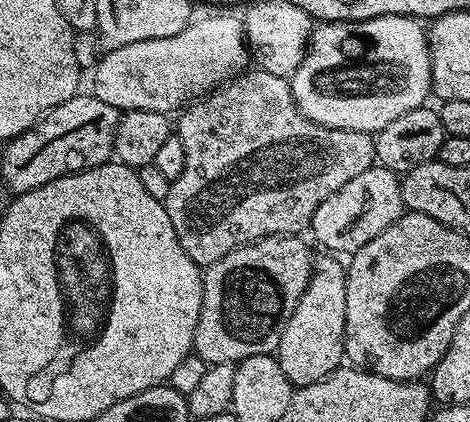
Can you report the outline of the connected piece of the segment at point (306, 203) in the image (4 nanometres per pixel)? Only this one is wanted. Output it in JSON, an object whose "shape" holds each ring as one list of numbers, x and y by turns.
{"shape":[[259,69,241,73,219,89,195,100,179,112,178,118,180,118,178,134,182,147,186,149,186,169,182,169,182,173,178,173,178,177,172,180,170,193,166,193,162,202,170,217,170,225,174,225,174,233,178,233,178,241,182,249,186,249,188,256,202,269,211,263,217,263,222,257,226,257,226,253,230,253,236,247,243,247,245,243,253,243,256,239,265,239,271,235,300,235,307,232,314,217,314,209,318,209,318,205,322,205,322,201,326,201,330,193,342,189,346,181,358,177,358,173,366,173,366,169,370,169,376,163,376,140,369,132,330,129,310,121,296,107,291,82,274,73,266,73]]}

